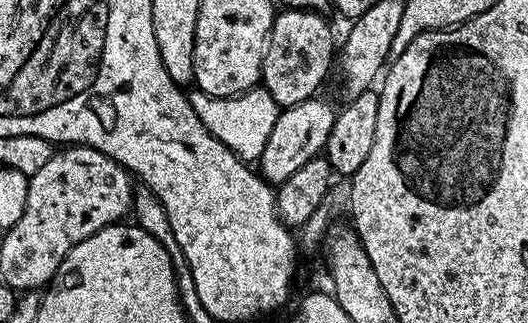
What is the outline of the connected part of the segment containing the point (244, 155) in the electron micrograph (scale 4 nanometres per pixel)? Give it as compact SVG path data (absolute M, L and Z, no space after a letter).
M256 87L232 97L210 97L192 88L189 96L193 111L197 111L201 123L209 127L211 134L225 143L225 147L229 147L229 151L233 151L241 160L258 162L261 151L265 151L265 143L269 143L273 123L277 123L281 112L281 106L273 99L273 95L269 95L267 89Z

